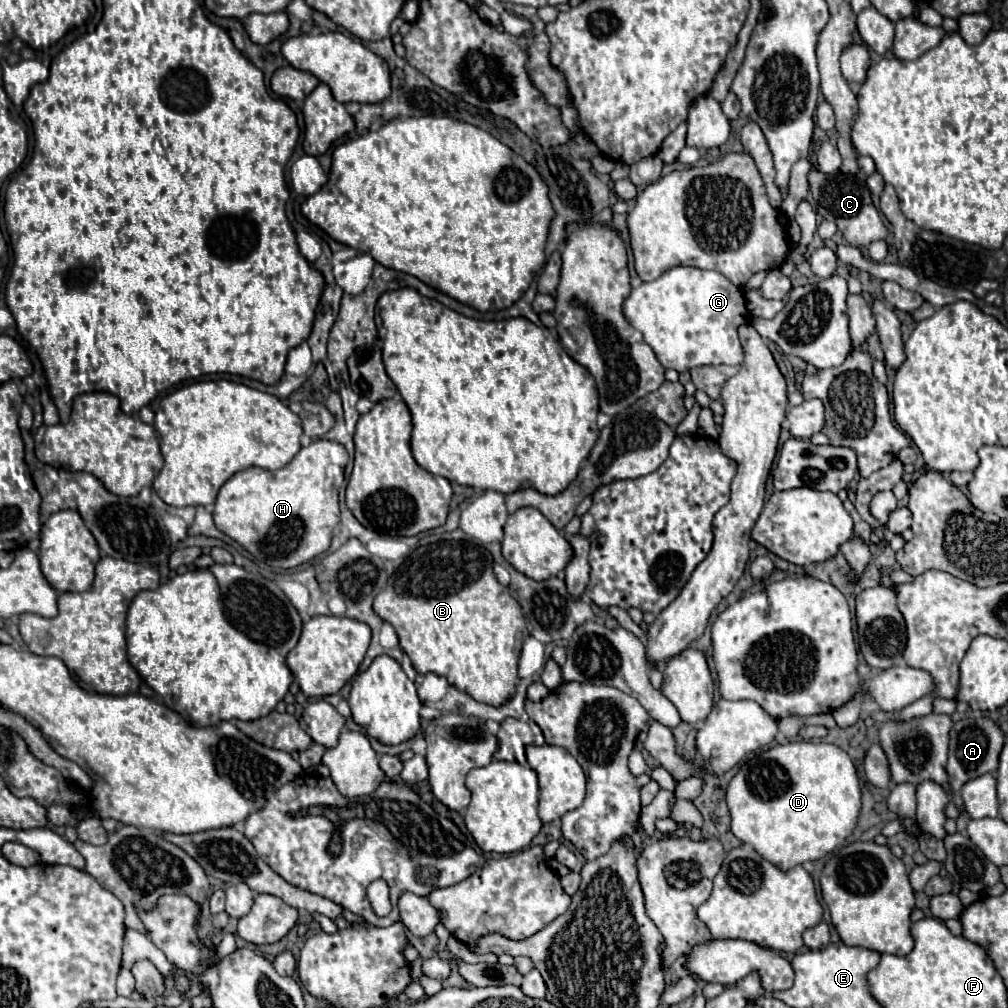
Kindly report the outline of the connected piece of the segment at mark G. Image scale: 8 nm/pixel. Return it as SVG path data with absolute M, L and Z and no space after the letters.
M676 266L660 278L634 288L624 300L622 312L642 332L664 368L686 372L704 364L736 366L742 362L744 352L738 340L738 326L746 324L750 314L742 288L734 286L720 272Z

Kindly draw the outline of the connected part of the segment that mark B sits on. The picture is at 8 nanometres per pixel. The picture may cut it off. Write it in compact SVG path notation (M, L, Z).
M440 540L418 546L402 566L390 576L388 586L374 598L374 612L394 626L400 648L412 660L420 674L434 672L448 680L450 686L470 694L474 700L490 706L508 702L518 684L518 658L528 638L520 604L512 598L510 588L502 586L492 572L492 556L486 548L466 540Z

